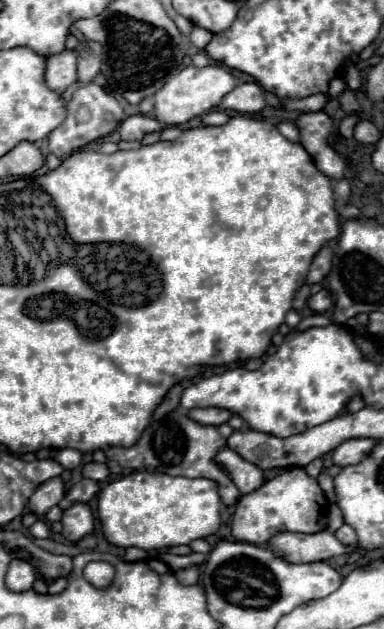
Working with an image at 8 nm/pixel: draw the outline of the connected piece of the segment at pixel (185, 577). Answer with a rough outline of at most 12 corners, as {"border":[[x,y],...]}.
{"border":[[198,567],[180,569],[174,573],[184,585],[198,583]]}

